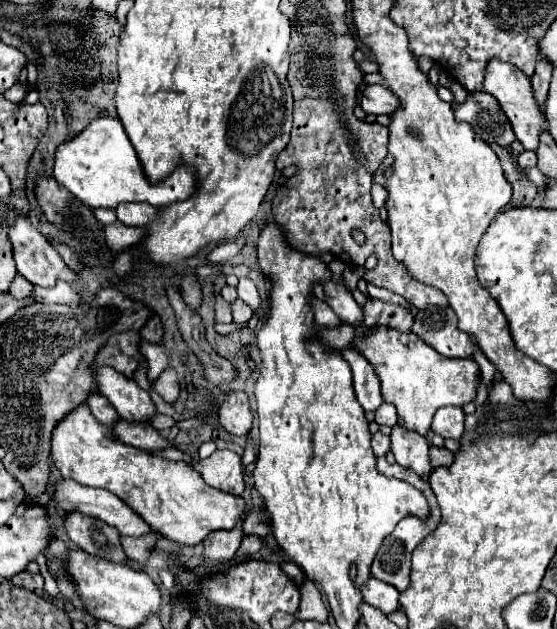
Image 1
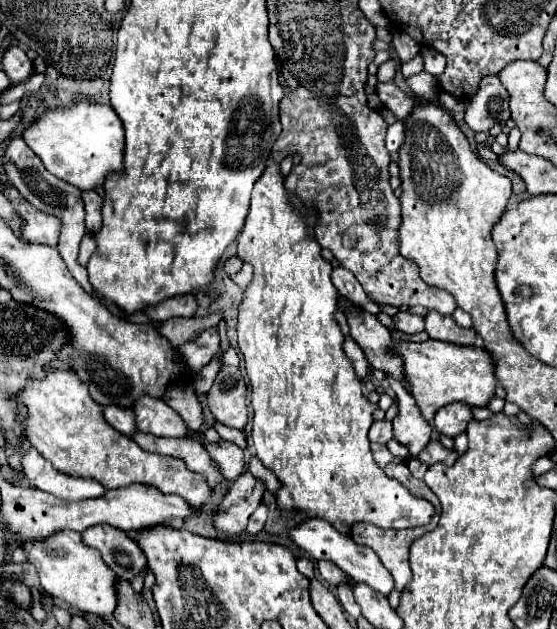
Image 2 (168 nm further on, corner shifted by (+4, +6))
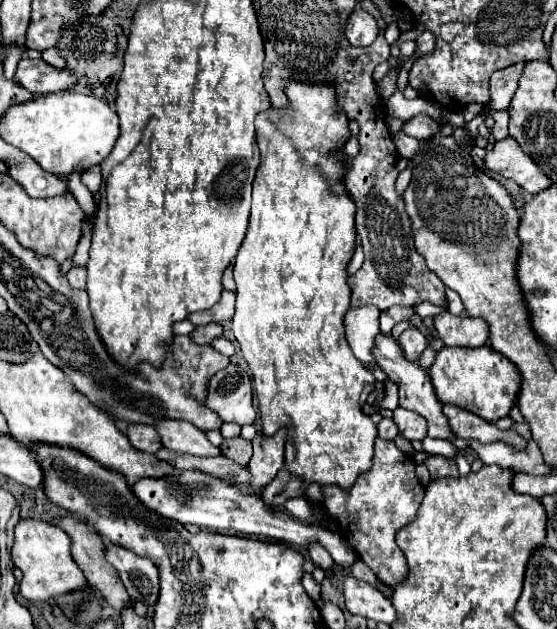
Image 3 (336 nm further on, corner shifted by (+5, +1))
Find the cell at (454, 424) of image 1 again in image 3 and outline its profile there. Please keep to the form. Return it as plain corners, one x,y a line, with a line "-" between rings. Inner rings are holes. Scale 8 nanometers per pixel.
444,405
444,415
450,421
452,431
460,439
476,439
480,443
492,443
492,441
508,441
516,449
524,449
526,441
516,431
500,431
494,423
484,421
482,417
464,411
456,405

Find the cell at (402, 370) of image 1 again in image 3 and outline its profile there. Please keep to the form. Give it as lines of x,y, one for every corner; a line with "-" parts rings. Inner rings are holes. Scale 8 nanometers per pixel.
490,345
478,347
478,349
468,349
468,347
442,347
436,353
436,361
434,365
428,369
428,375
432,379
432,385
436,389
436,397
446,403
446,405
456,405
462,407
486,421
498,421
502,417
510,415
510,409
516,405
518,393
520,393
520,385
522,385
522,377
520,371
516,369
516,365
512,365
508,361
508,357
504,357
502,353
494,351

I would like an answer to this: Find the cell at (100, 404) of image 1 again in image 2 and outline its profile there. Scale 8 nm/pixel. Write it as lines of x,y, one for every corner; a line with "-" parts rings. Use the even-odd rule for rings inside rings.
105,406
103,408
103,416
105,416
105,420
115,428
115,430
119,430
121,434
131,434
131,432
135,432
137,428
135,428
135,416
133,416
133,412
129,410
129,408
117,408
117,406

